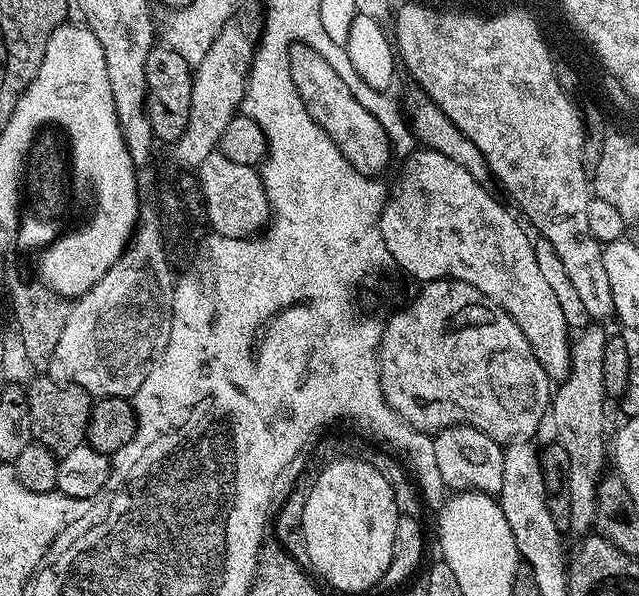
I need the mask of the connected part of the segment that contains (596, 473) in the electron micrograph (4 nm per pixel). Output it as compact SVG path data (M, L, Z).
M590 323L572 338L569 373L551 393L551 421L553 417L553 429L557 432L555 441L563 447L563 451L567 451L569 464L567 471L567 487L571 499L569 529L581 533L580 535L588 534L594 528L597 484L606 468L604 465L607 465L607 433L605 437L607 398L603 387L603 351L607 333L601 328L600 324Z

